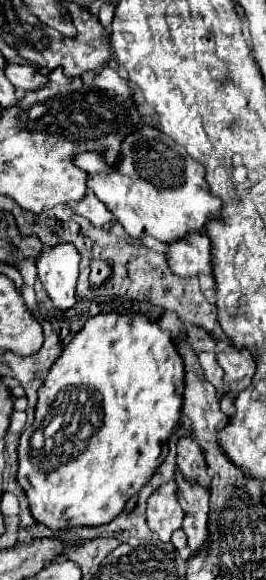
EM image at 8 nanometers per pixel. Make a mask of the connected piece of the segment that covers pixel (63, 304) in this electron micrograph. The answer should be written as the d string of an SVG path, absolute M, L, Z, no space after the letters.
M70 242L56 244L36 258L38 278L58 310L68 310L76 304L78 264L80 254Z

